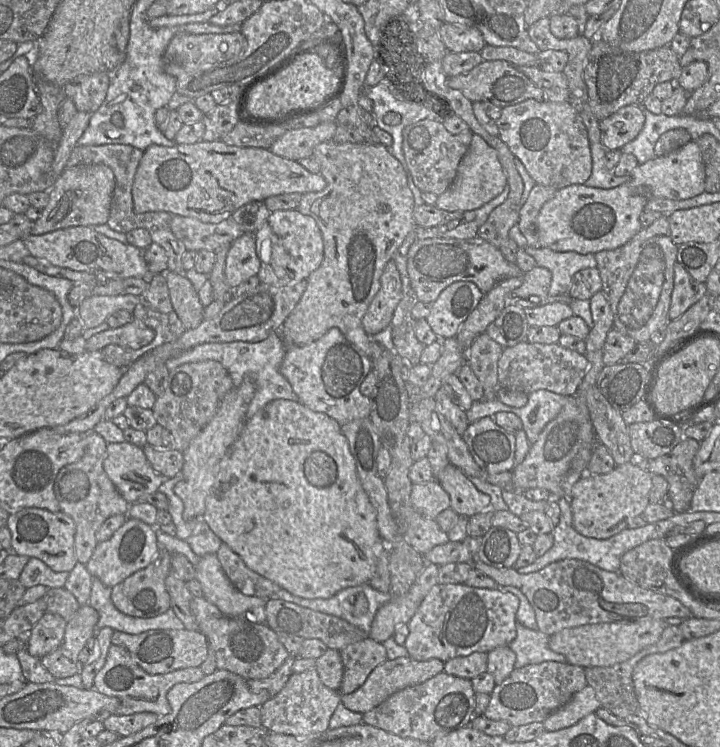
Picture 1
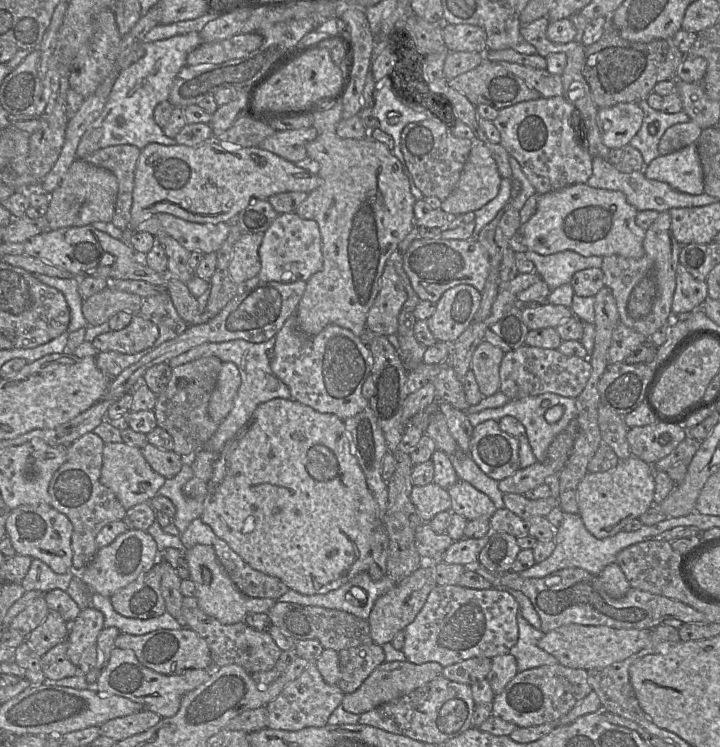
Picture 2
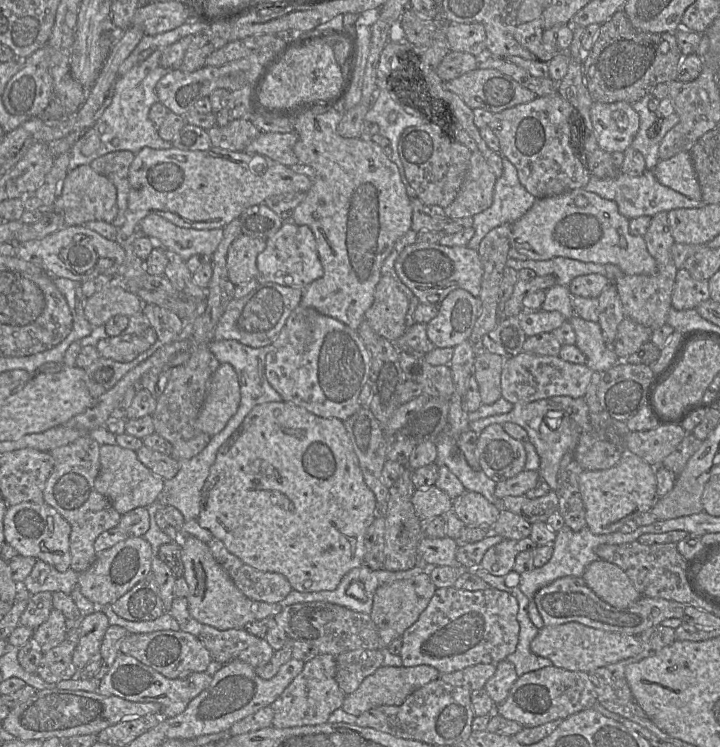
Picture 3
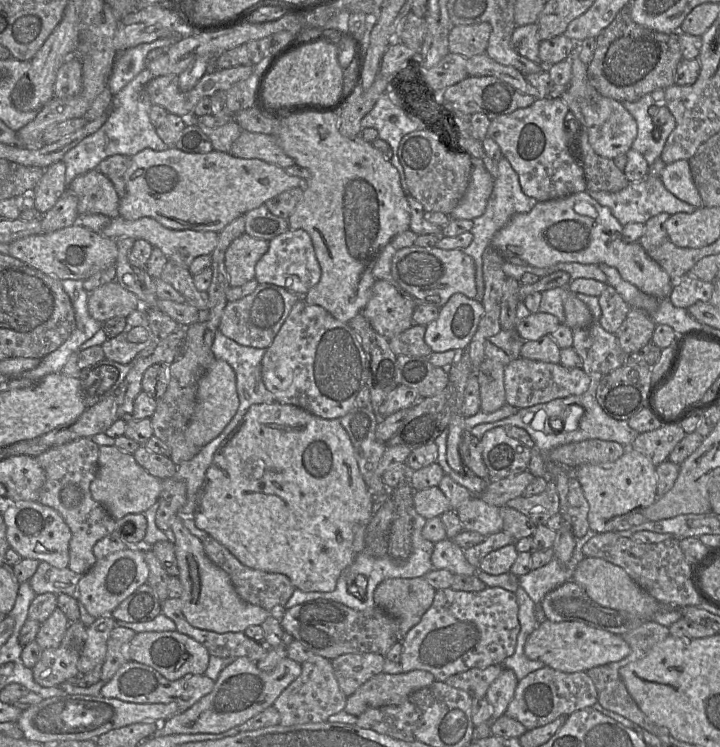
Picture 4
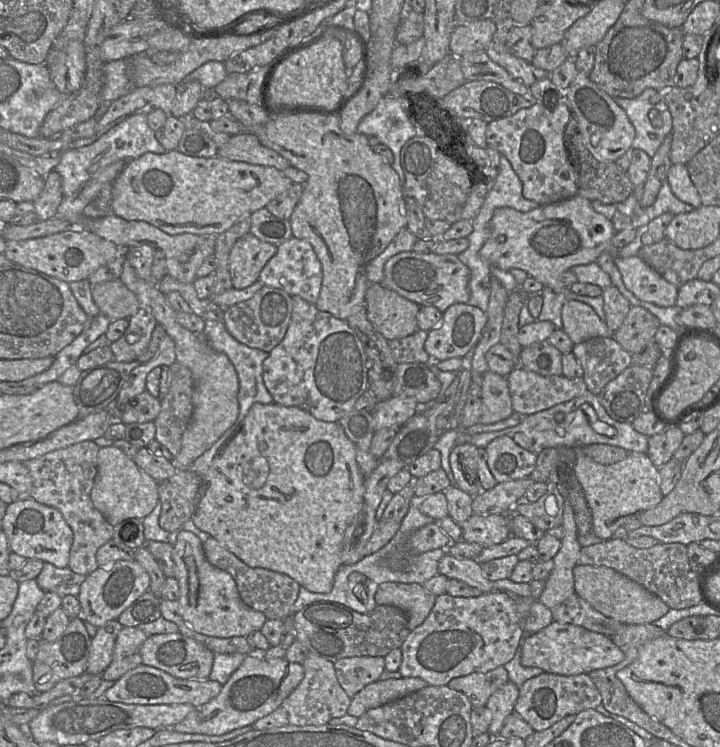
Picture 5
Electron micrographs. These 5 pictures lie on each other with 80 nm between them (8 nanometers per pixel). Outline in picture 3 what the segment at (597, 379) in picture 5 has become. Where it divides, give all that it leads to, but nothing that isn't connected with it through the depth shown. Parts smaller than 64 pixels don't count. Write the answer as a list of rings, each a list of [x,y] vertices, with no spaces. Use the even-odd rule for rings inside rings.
[[[572,315],[571,323],[576,334],[576,346],[586,357],[586,366],[592,371],[604,373],[619,361],[614,351],[614,343],[607,344],[598,322],[587,321]]]

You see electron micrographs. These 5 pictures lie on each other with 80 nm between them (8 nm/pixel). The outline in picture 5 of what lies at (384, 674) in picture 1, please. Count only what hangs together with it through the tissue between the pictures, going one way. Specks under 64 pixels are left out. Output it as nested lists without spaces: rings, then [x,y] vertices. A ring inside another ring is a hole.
[[[418,677],[378,680],[361,689],[353,698],[347,714],[359,718],[366,711],[408,696],[428,686]]]

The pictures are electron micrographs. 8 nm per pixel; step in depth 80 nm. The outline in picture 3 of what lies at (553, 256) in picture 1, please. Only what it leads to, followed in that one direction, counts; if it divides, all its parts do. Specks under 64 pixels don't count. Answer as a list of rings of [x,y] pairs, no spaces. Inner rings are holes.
[[[554,257],[543,261],[508,258],[506,266],[517,271],[523,268],[529,268],[535,271],[538,276],[552,274],[556,277],[556,284],[566,285],[568,287],[571,281],[577,276],[587,274],[600,274],[606,276],[605,265],[593,262],[582,262],[565,257]]]

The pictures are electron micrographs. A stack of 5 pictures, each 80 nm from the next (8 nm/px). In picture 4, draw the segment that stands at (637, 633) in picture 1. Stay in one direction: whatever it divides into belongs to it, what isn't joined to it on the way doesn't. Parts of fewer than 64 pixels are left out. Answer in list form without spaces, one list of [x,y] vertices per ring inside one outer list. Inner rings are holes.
[[[547,619],[538,624],[524,645],[524,654],[528,659],[541,661],[565,673],[587,672],[598,666],[618,662],[630,652],[630,646],[621,635],[577,621],[551,622]]]

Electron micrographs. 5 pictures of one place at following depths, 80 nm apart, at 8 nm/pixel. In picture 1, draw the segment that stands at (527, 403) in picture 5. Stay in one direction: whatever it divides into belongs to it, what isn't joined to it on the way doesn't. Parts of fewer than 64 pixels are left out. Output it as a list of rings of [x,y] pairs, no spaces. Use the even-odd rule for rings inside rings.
[[[520,342],[503,349],[498,360],[499,387],[510,391],[530,394],[537,390],[548,390],[564,396],[574,396],[588,369],[585,355],[553,344]]]

